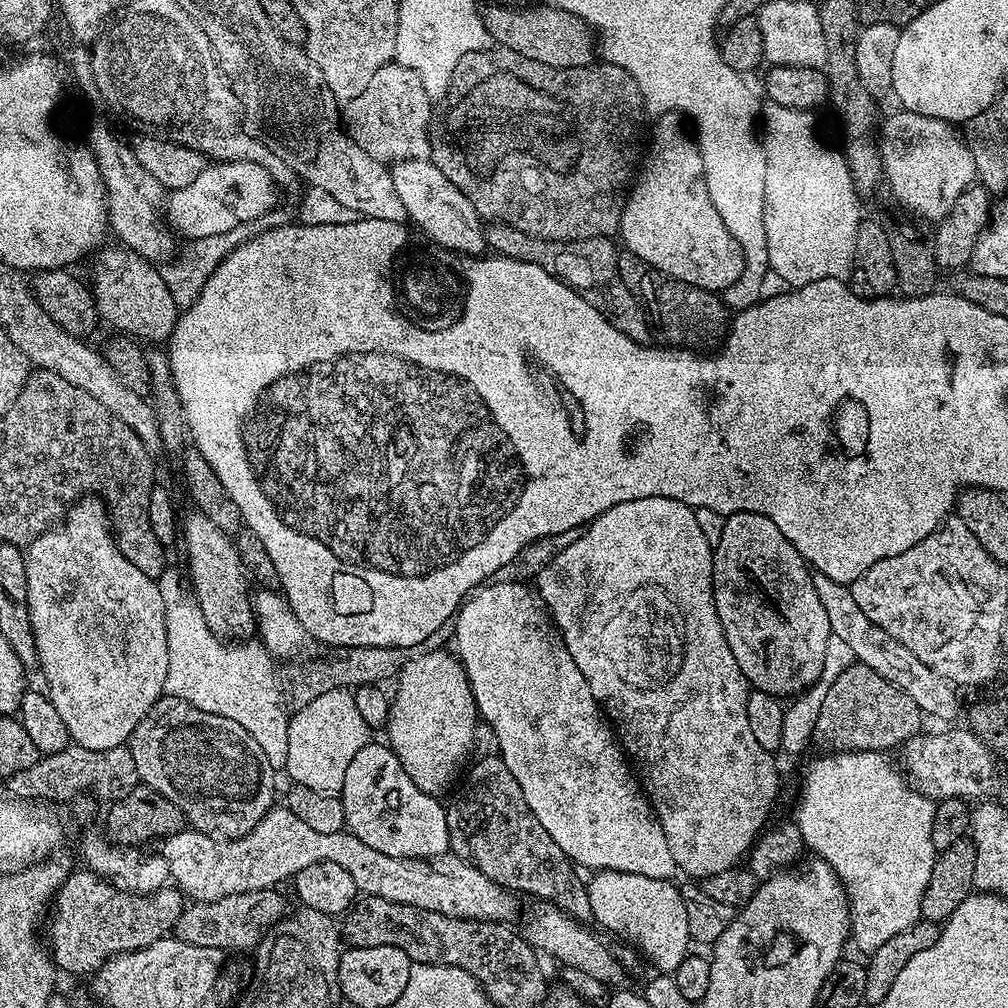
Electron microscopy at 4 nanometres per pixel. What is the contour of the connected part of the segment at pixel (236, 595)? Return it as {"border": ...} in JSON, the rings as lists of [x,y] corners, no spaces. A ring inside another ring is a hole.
{"border":[[[192,510],[182,520],[182,544],[188,554],[187,579],[198,606],[202,610],[202,618],[214,630],[214,634],[229,642],[243,641],[257,631],[256,614],[252,610],[252,596],[248,592],[249,577],[240,560],[239,550],[233,537],[227,532],[218,530],[206,514]],[[192,579],[192,580],[191,580]]]}

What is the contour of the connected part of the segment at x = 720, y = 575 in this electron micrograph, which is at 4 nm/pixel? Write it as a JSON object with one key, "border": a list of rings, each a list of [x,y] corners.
{"border":[[[733,512],[725,519],[722,526],[722,538],[718,538],[712,553],[714,606],[718,610],[718,622],[722,622],[722,630],[726,634],[726,642],[730,646],[730,654],[734,654],[734,662],[738,662],[742,674],[748,679],[749,685],[755,691],[768,692],[771,696],[777,698],[785,698],[784,696],[792,698],[810,688],[822,674],[826,642],[832,635],[832,631],[830,630],[830,618],[826,618],[826,610],[822,607],[822,601],[814,590],[812,577],[813,573],[808,565],[804,563],[804,559],[798,554],[798,550],[794,550],[794,546],[786,538],[786,534],[782,534],[782,530],[778,526],[774,526],[774,522],[769,516],[764,515],[762,512]]]}

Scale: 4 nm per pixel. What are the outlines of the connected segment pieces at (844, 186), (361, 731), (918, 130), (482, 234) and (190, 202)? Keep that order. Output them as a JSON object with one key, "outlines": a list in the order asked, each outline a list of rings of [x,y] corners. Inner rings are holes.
{"outlines":[[[[771,102],[762,108],[762,143],[766,154],[766,246],[768,267],[782,274],[790,286],[818,282],[822,278],[844,280],[853,274],[856,263],[855,239],[862,221],[860,201],[854,178],[844,160],[843,151],[831,148],[816,133],[815,111],[787,108]]],[[[349,689],[325,692],[289,717],[285,773],[288,772],[295,784],[309,786],[319,792],[339,793],[344,787],[351,759],[370,742],[370,735],[371,729],[362,720]]],[[[896,110],[878,132],[883,179],[892,192],[924,222],[939,222],[977,179],[974,158],[961,133],[947,120]]],[[[409,158],[397,160],[390,168],[394,178],[394,190],[402,197],[402,206],[406,206],[408,220],[416,223],[421,228],[423,235],[431,240],[433,244],[439,244],[441,248],[449,248],[451,252],[461,252],[464,256],[483,257],[486,252],[486,224],[480,215],[474,210],[470,198],[438,170],[438,166],[433,164],[428,158]]],[[[249,160],[212,162],[190,186],[175,189],[166,200],[166,220],[173,233],[186,236],[187,241],[224,234],[246,222],[263,221],[276,204],[276,179],[262,166]]]]}

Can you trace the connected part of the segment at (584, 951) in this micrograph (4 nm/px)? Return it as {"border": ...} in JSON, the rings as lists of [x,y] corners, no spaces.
{"border":[[[542,902],[533,905],[524,920],[524,928],[522,927],[524,941],[530,947],[537,953],[545,952],[546,955],[553,956],[564,968],[583,970],[586,974],[590,974],[590,978],[598,978],[598,982],[606,986],[623,985],[620,983],[624,980],[624,968],[620,965],[619,958],[594,933],[587,932],[584,929],[587,927],[582,926],[581,921],[573,920],[567,912],[562,912],[555,906]]]}

